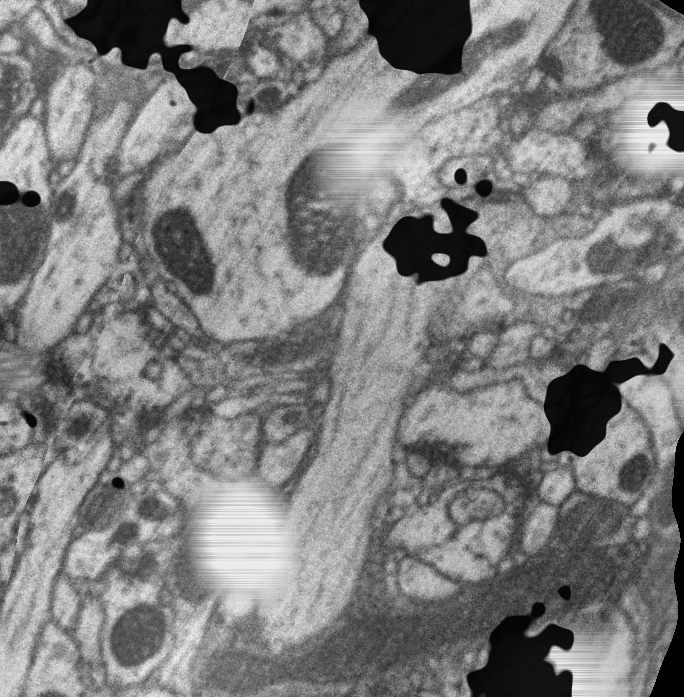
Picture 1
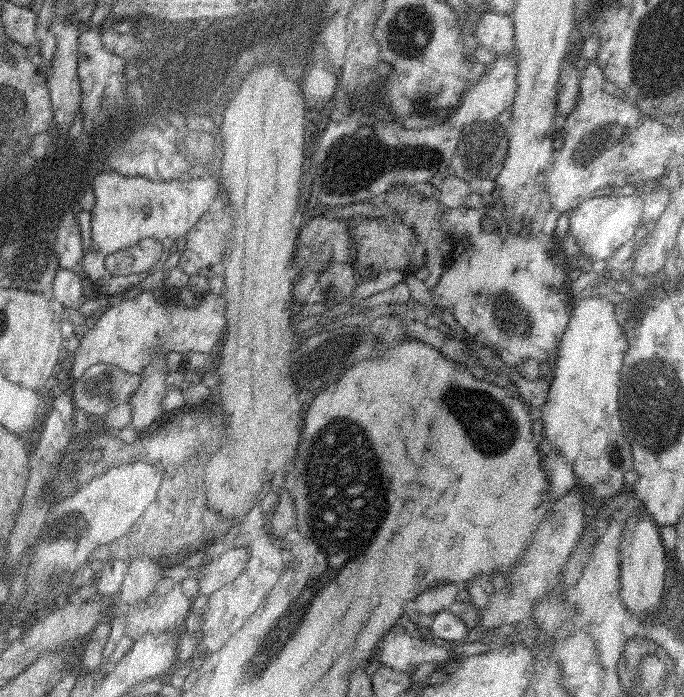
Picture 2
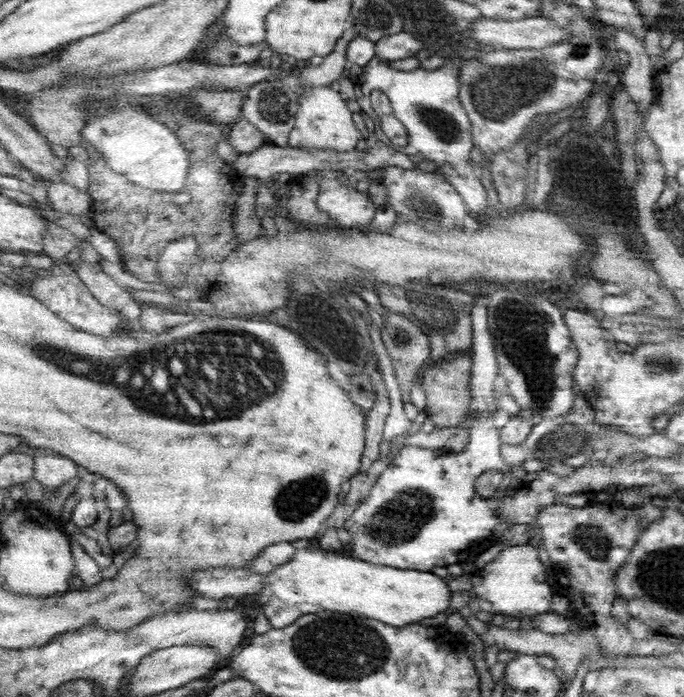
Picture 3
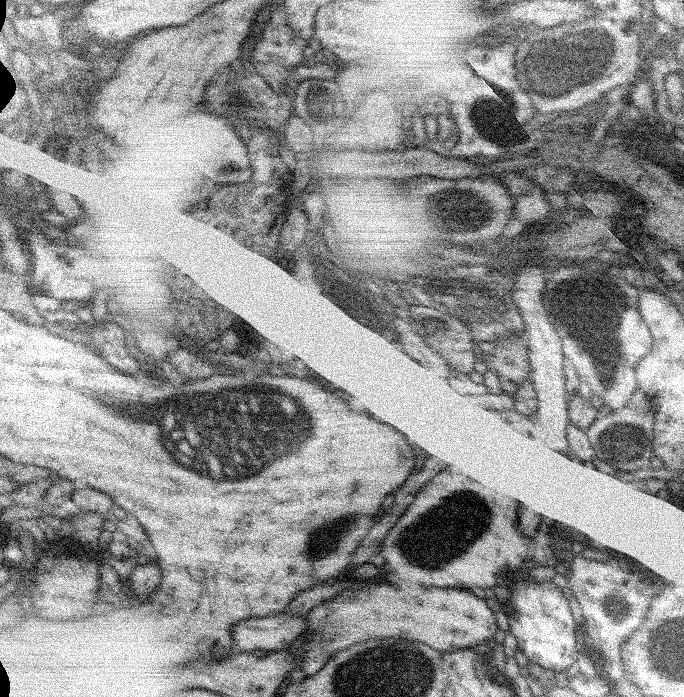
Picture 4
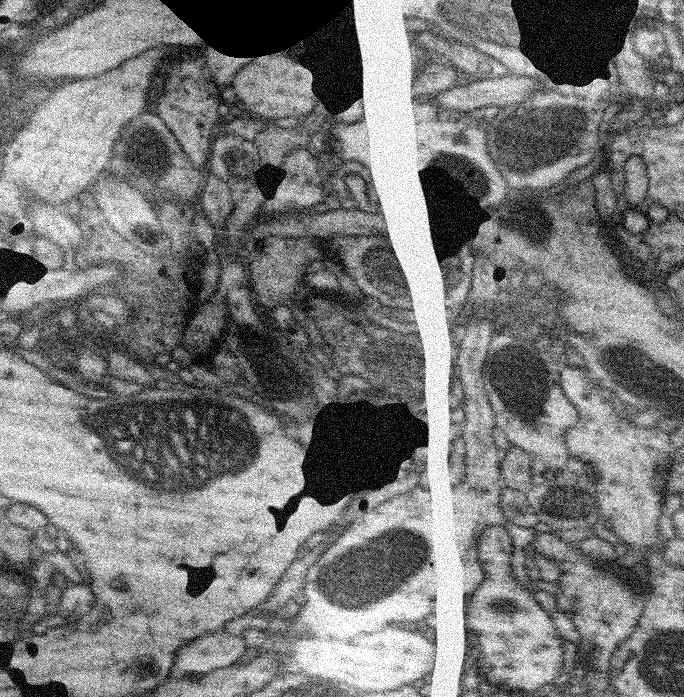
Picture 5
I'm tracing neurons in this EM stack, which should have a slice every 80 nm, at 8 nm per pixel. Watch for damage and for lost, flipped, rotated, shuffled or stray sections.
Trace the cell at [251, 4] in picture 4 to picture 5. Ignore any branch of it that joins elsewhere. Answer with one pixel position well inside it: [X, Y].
[71, 139]

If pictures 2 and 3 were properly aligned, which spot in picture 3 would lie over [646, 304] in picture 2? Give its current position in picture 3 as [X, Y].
[441, 641]

